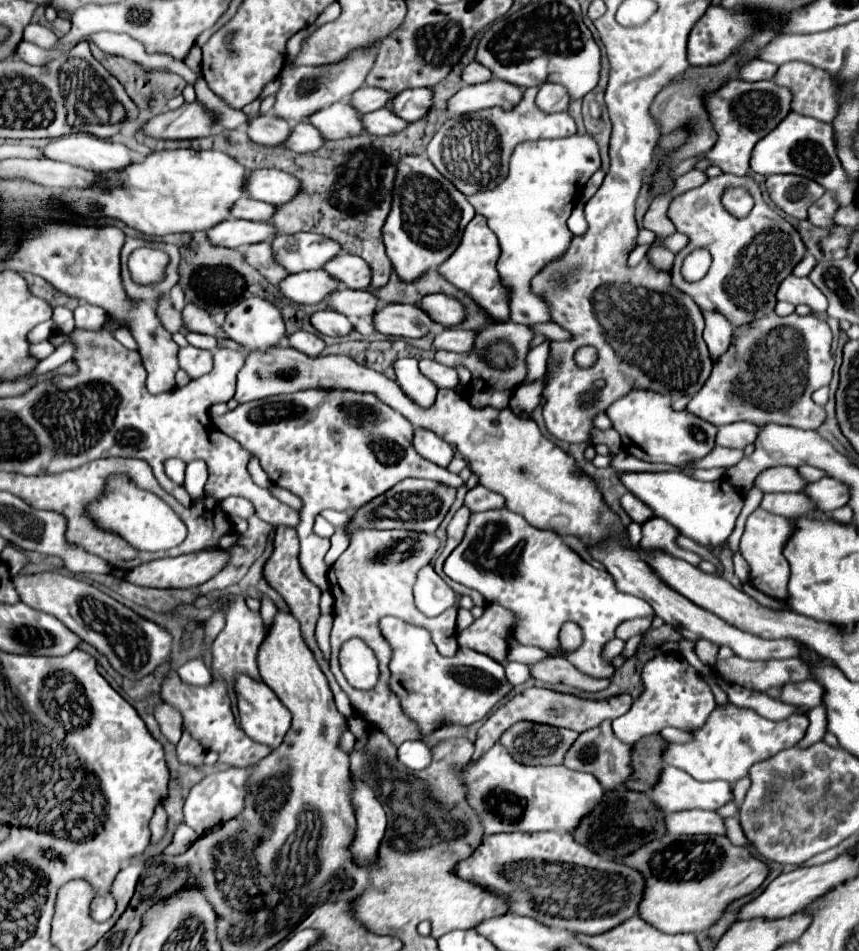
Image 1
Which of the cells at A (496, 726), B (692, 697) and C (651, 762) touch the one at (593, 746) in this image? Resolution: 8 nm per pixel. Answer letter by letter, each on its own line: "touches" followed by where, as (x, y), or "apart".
A: touches (598, 725)
B: touches (617, 737)
C: touches (632, 765)

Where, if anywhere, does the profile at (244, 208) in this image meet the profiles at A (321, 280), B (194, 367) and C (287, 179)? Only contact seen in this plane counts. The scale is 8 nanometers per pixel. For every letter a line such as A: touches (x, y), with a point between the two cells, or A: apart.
A: apart
B: apart
C: touches (262, 201)

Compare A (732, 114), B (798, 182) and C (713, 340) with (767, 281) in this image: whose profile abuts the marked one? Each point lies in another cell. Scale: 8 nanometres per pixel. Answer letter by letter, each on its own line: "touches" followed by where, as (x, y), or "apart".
A: touches (736, 174)
B: touches (775, 208)
C: touches (721, 313)

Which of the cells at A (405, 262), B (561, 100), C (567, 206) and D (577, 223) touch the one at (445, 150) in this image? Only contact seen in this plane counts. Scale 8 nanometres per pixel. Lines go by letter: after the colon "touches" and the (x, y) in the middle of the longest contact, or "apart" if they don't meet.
A: touches (445, 177)
B: touches (541, 110)
C: touches (512, 153)
D: apart

